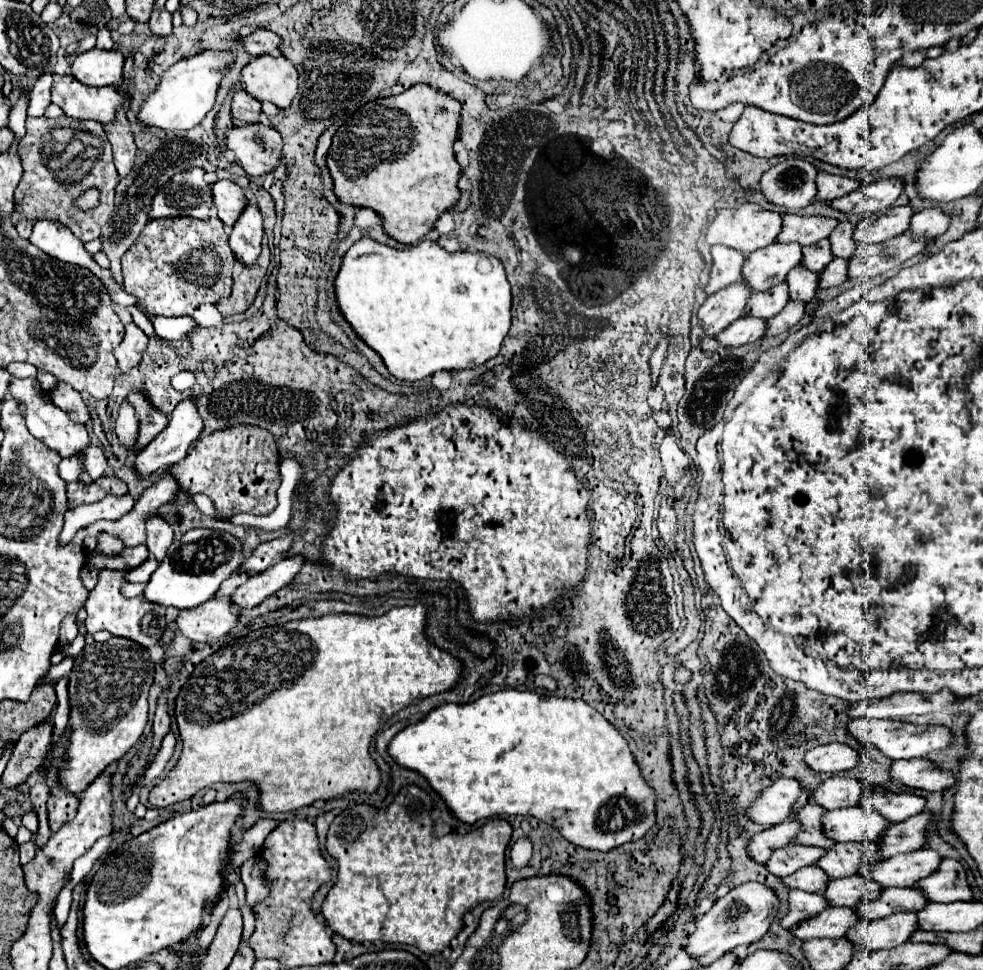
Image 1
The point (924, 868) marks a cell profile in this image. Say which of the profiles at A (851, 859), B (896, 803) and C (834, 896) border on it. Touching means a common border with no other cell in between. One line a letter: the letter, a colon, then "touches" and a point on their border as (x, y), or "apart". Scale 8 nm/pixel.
A: touches (868, 865)
B: apart
C: touches (870, 880)

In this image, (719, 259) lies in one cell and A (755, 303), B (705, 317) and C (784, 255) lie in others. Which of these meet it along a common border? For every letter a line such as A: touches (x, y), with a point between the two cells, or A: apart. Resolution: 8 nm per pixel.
A: apart
B: touches (725, 287)
C: touches (741, 267)

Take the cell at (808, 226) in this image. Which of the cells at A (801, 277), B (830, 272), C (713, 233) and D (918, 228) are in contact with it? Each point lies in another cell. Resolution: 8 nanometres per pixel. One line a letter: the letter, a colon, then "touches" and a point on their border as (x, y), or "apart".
A: apart
B: apart
C: touches (780, 228)
D: apart

